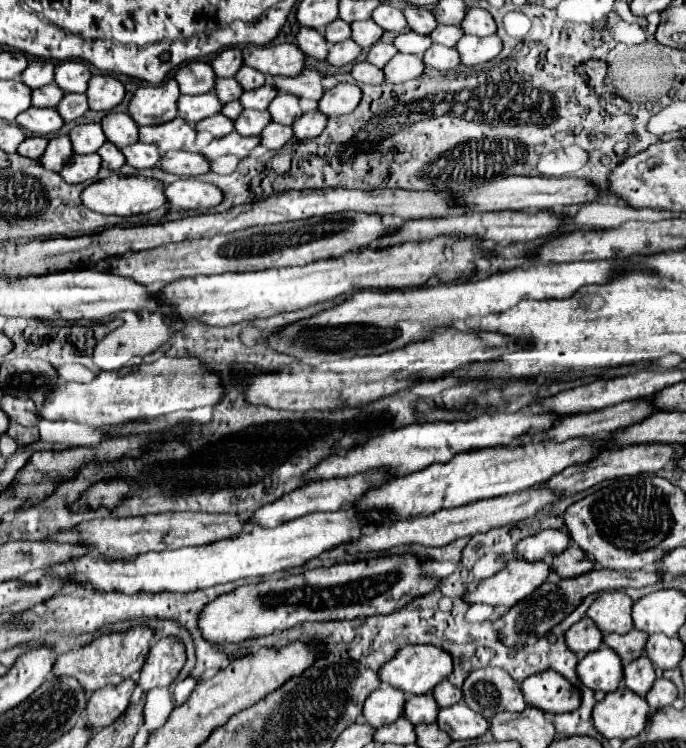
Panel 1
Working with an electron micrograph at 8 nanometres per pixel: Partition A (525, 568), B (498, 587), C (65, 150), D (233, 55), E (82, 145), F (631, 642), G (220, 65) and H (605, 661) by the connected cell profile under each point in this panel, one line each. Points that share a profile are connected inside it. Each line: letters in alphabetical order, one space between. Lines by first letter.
A B
C
D G
E
F
H

